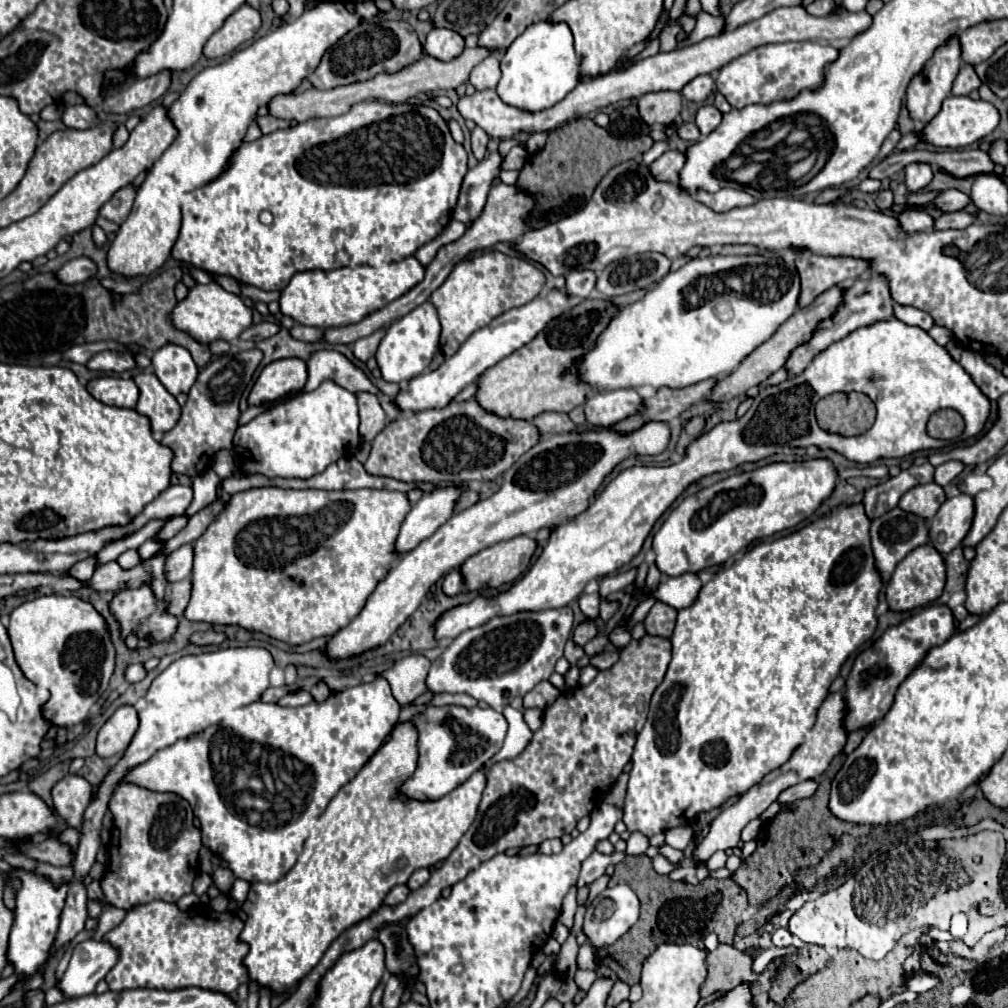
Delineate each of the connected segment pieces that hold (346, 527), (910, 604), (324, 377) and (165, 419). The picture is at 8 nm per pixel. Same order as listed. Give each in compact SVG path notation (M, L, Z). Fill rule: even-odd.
M257 487L235 493L229 497L225 509L215 517L215 521L207 527L207 531L193 543L193 577L191 577L191 601L185 609L185 617L189 621L203 621L211 625L237 625L247 631L265 633L271 639L283 641L287 645L303 645L317 637L329 637L343 629L365 605L371 591L377 587L379 579L387 575L393 561L397 559L393 553L395 539L399 535L399 527L409 513L411 503L405 493L401 491L385 491L385 489L353 489L353 491L321 491L321 489L281 489L281 487ZM243 533L255 533L255 543L243 541Z
M921 545L921 547L913 549L913 553L909 553L893 571L893 575L887 583L887 589L885 589L887 603L893 611L909 611L915 607L923 607L941 597L945 579L947 579L947 569L945 569L943 555L937 553L937 549L933 545Z
M323 349L313 353L311 359L307 361L307 367L309 367L309 379L307 379L305 391L317 389L323 381L335 381L337 385L345 387L351 393L357 393L357 391L379 393L365 377L365 373L337 351Z
M153 373L135 375L135 383L139 387L137 413L145 415L151 423L151 431L165 433L175 427L181 415L181 407L175 397L163 387L163 383Z

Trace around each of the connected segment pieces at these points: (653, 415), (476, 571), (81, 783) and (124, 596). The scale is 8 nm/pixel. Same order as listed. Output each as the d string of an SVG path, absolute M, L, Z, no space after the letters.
M705 379L697 385L689 385L685 389L657 389L655 395L645 397L645 413L637 413L637 417L629 417L629 421L617 421L617 425L611 427L595 427L595 425L577 425L577 433L593 431L593 429L613 429L615 433L633 433L633 429L641 429L641 425L649 421L665 421L679 417L681 411L685 411L695 401L705 399L717 379Z
M519 535L513 537L509 541L501 541L495 543L479 553L475 553L473 557L469 557L461 567L461 575L463 575L463 583L467 587L467 591L479 591L479 589L499 589L505 583L513 583L529 565L533 551L537 549L537 543L527 537L527 535Z
M65 775L53 787L53 805L71 827L81 825L81 817L89 801L91 783L81 775Z
M147 585L133 591L117 591L111 601L111 611L121 623L123 639L135 631L139 637L151 633L151 641L163 641L177 629L177 617L165 613L165 603L155 603L155 597Z

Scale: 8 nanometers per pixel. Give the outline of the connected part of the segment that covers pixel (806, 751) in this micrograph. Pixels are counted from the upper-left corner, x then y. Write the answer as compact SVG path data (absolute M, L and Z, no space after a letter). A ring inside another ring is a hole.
M833 693L829 695L823 705L819 707L819 713L817 713L817 723L815 723L815 729L811 733L811 739L807 739L805 743L801 743L791 759L787 763L783 763L781 767L773 769L771 773L767 773L757 785L753 785L753 789L749 789L747 793L743 793L739 797L737 803L733 803L731 807L723 809L715 821L711 823L711 829L709 833L705 835L703 843L697 845L697 849L693 851L691 859L697 861L697 863L707 863L707 859L711 857L713 851L725 851L727 847L735 847L739 843L739 835L743 831L743 827L751 821L751 819L757 819L777 797L781 791L801 783L801 781L807 781L807 779L817 779L831 763L831 759L841 751L843 743L845 743L845 737L847 733L843 731L843 725L841 725L841 719L843 719L843 711L845 711L845 703L843 703L843 693Z

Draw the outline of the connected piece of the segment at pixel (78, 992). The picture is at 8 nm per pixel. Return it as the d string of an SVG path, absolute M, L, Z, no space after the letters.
M83 941L73 947L71 963L65 975L57 981L57 989L67 997L83 997L95 993L95 985L117 963L117 949L103 941Z

